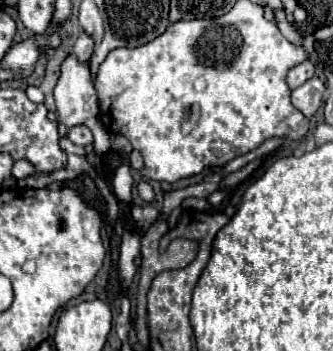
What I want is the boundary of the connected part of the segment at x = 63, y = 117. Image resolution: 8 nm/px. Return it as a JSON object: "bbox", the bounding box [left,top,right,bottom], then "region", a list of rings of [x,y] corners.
{"bbox":[55,56,109,155],"region":[[[69,56],[63,60],[61,78],[55,86],[55,104],[57,104],[59,138],[65,138],[73,126],[84,124],[92,131],[94,152],[102,155],[109,150],[109,132],[99,120],[99,102],[97,102],[97,92],[93,88],[91,74],[89,74],[89,64],[79,64],[75,56]]]}

